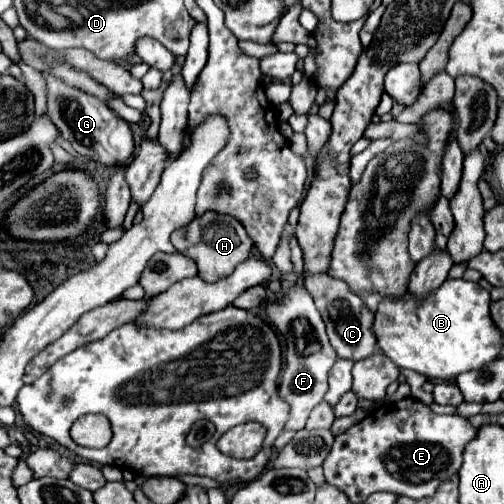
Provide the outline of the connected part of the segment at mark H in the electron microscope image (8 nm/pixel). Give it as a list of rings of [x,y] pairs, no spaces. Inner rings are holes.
[[[205,212],[201,216],[195,216],[185,228],[177,228],[173,232],[171,240],[173,240],[173,246],[181,254],[195,260],[195,264],[199,268],[199,276],[205,282],[217,282],[217,280],[233,274],[237,264],[247,260],[249,252],[253,248],[253,240],[247,236],[243,224],[237,218],[233,218],[229,214],[219,214],[219,212]]]

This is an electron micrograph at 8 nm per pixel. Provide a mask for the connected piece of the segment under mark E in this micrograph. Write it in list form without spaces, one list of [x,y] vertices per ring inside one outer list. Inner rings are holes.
[[[415,398],[383,402],[361,422],[335,436],[335,444],[323,464],[325,478],[347,494],[351,502],[365,502],[373,492],[393,492],[415,500],[433,498],[443,482],[449,482],[463,464],[467,442],[477,428],[461,416],[433,414]]]

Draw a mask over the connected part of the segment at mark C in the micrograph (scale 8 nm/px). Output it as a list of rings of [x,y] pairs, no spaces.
[[[329,274],[305,276],[303,286],[313,296],[315,306],[327,326],[327,336],[331,340],[331,346],[335,348],[339,358],[359,362],[375,352],[375,344],[377,344],[375,332],[373,332],[375,316],[365,308],[365,304],[361,304],[359,296],[349,292],[349,288],[341,280],[333,280]]]

